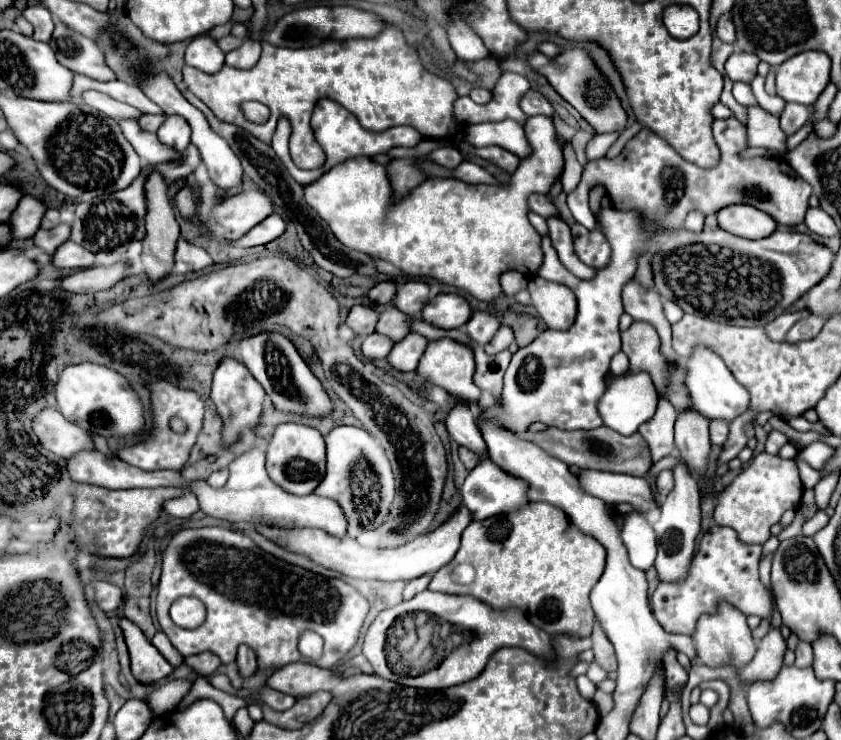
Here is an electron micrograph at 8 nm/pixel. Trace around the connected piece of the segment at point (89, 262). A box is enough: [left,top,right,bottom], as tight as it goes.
[51,242,95,270]

